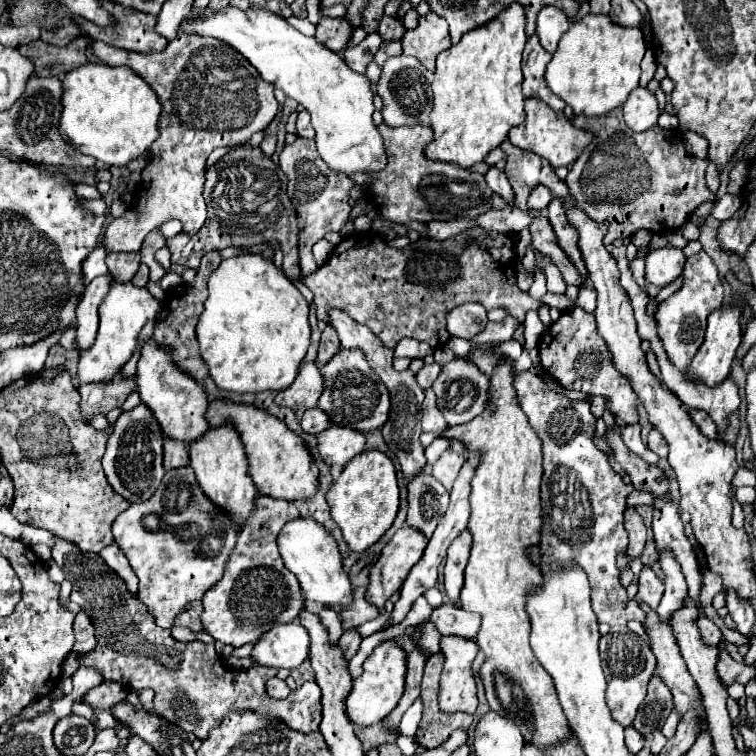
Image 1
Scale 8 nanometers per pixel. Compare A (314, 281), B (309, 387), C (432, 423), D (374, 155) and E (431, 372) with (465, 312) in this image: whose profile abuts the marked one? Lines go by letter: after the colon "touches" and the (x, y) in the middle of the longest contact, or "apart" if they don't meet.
A: touches (462, 304)
B: apart
C: apart
D: apart
E: apart

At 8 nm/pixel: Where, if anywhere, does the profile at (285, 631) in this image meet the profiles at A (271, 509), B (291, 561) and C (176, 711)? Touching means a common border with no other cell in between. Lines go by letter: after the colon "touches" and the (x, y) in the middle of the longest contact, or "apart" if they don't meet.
A: touches (273, 626)
B: apart
C: touches (264, 666)

